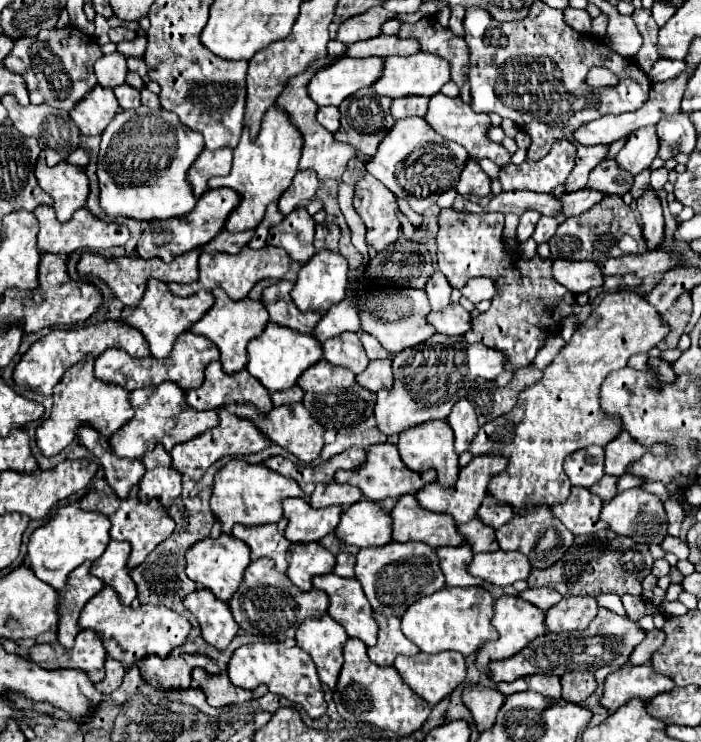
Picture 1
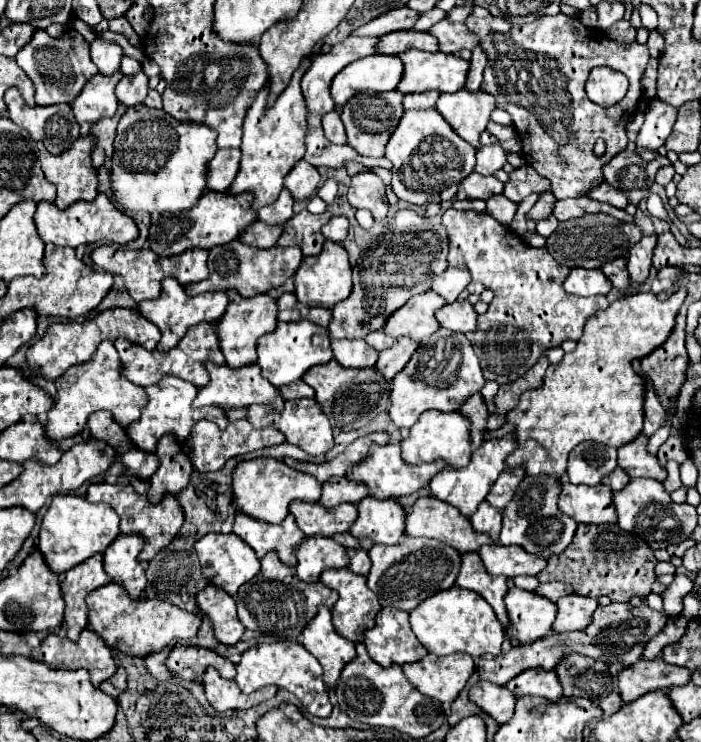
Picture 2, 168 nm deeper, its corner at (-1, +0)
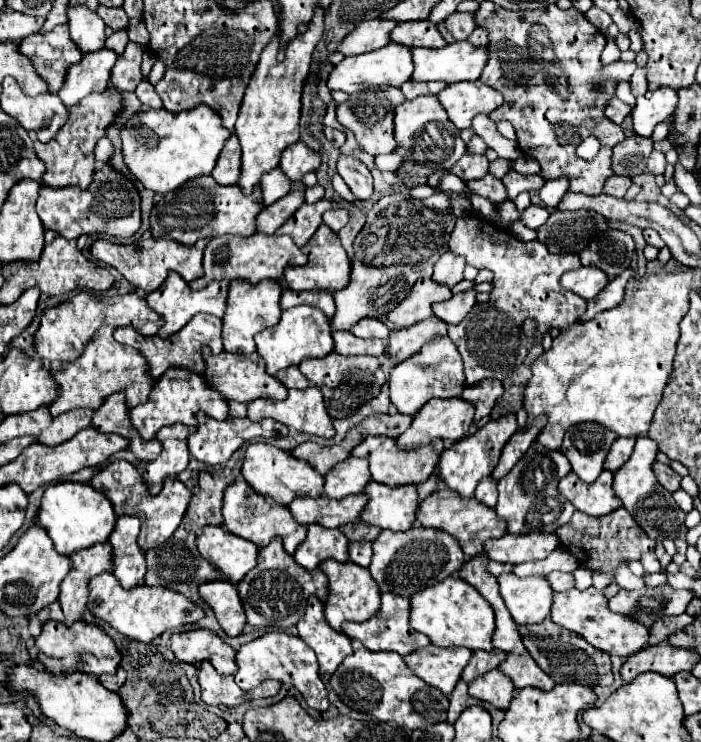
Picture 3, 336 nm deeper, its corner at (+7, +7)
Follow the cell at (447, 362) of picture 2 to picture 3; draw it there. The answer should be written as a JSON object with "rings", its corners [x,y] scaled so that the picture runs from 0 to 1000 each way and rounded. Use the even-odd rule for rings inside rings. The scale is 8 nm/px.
{"rings":[[[639,451],[619,454],[613,465],[605,465],[591,481],[582,481],[556,500],[556,540],[573,559],[591,559],[611,538],[619,535],[656,535],[662,522],[659,481]]]}

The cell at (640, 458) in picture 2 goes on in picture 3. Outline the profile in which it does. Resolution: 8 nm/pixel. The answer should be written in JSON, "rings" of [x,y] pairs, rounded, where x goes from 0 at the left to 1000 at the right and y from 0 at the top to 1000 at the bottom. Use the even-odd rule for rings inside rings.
{"rings":[[[933,624],[933,640],[942,654],[947,654],[953,662],[964,662],[970,656],[970,640],[964,640],[953,627],[947,624]]]}

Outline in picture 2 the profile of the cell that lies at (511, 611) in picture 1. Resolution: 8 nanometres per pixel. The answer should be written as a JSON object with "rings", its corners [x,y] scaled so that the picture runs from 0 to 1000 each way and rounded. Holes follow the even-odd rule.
{"rings":[[[736,790],[725,795],[719,811],[728,833],[725,854],[739,860],[745,868],[759,868],[785,852],[796,825],[790,811]]]}

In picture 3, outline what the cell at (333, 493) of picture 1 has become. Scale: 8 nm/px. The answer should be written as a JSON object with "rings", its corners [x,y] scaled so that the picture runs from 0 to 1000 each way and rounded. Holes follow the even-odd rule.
{"rings":[[[496,616],[494,621],[476,627],[471,637],[462,640],[462,664],[471,673],[488,673],[502,664],[516,664],[525,648],[528,648],[525,621]]]}

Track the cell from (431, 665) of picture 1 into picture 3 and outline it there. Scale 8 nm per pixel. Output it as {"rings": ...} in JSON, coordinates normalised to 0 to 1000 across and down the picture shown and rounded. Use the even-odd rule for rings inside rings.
{"rings":[[[611,869],[585,880],[576,894],[605,920],[628,929],[633,937],[642,937],[668,896],[670,883],[670,875],[631,875],[625,869]]]}

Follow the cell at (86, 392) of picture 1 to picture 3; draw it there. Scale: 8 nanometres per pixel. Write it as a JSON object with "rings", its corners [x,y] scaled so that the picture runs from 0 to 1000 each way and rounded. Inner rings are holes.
{"rings":[[[151,438],[146,443],[140,443],[140,449],[131,454],[131,460],[123,465],[120,476],[100,487],[77,487],[71,489],[71,505],[83,519],[83,535],[80,540],[68,549],[71,559],[86,559],[103,551],[140,551],[146,546],[146,540],[160,532],[160,530],[177,530],[180,532],[180,549],[188,551],[200,543],[205,543],[211,538],[211,530],[217,524],[217,511],[208,505],[208,484],[191,473],[188,468],[171,465],[163,454],[163,441]]]}

